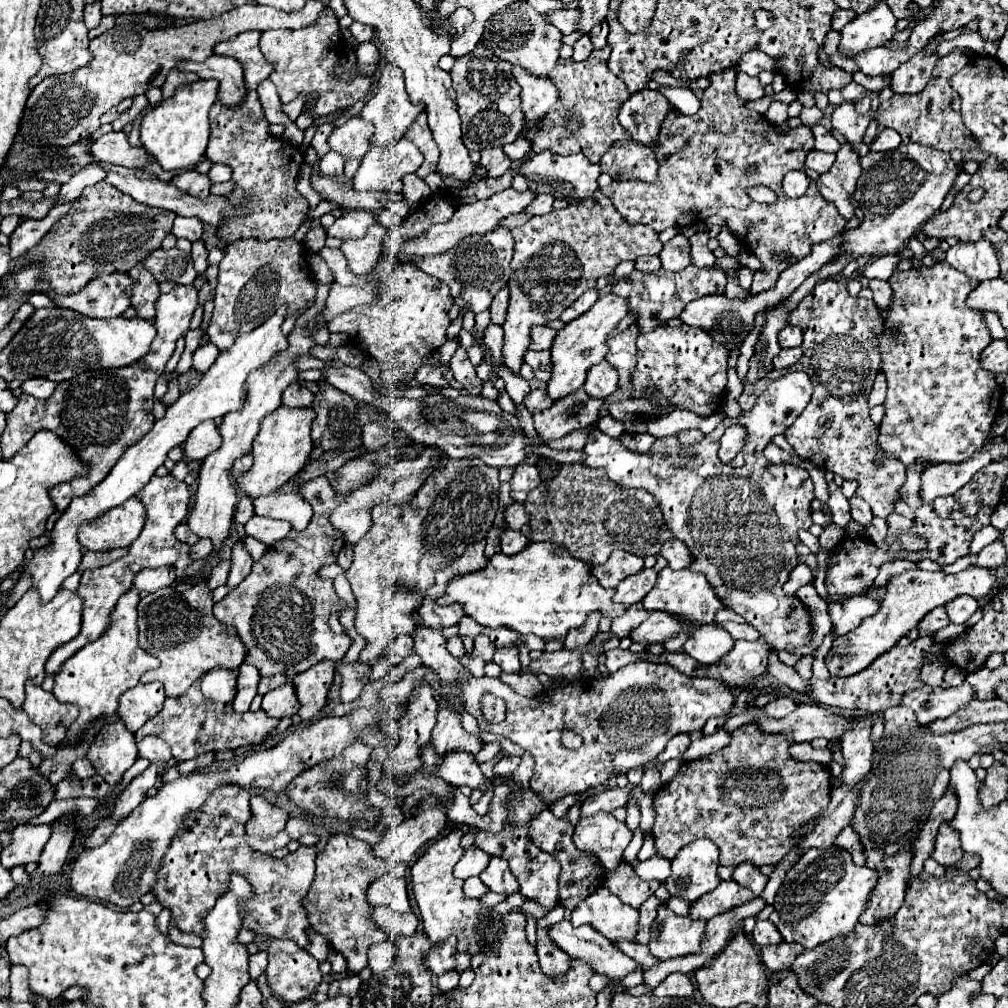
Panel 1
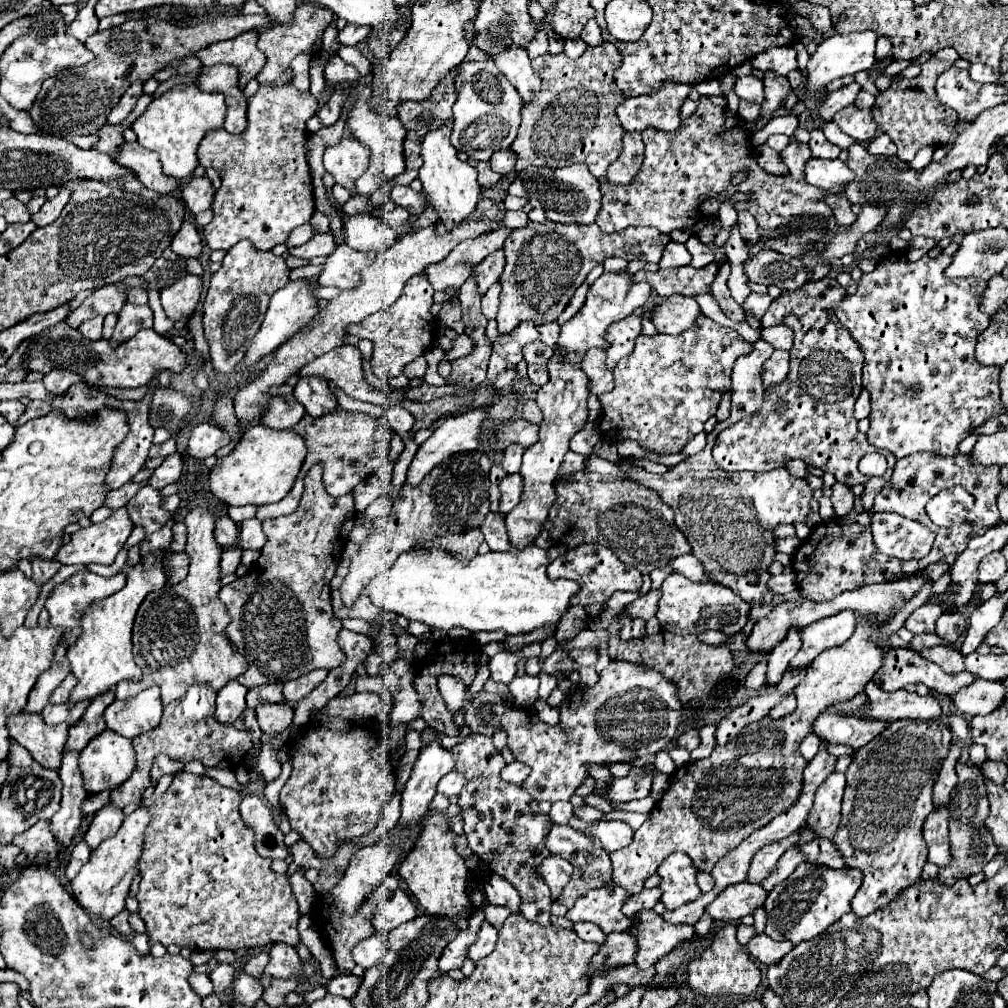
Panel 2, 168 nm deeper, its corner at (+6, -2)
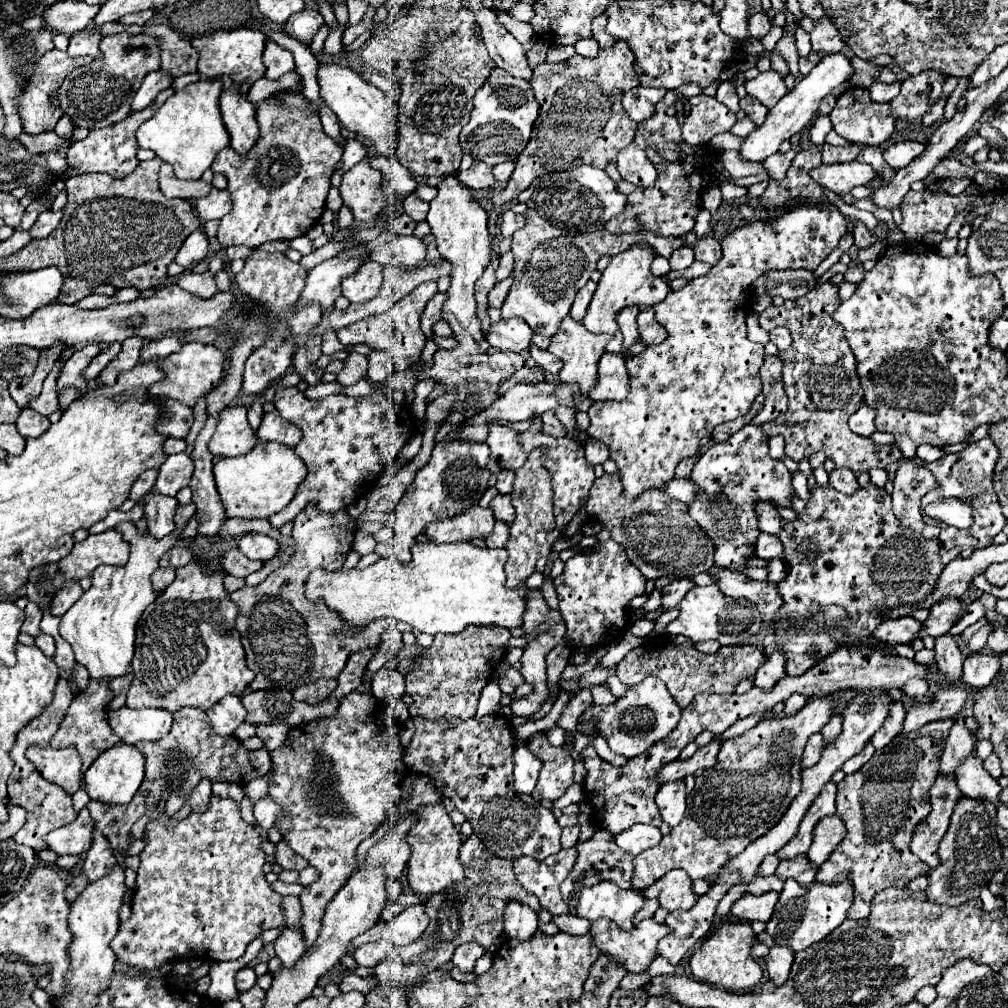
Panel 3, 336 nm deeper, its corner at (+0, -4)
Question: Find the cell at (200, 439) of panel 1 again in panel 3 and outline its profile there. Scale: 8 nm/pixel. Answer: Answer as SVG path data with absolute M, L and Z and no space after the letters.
M234 406L220 412L216 432L208 442L208 450L214 456L240 456L256 444L256 434L248 426L246 408Z

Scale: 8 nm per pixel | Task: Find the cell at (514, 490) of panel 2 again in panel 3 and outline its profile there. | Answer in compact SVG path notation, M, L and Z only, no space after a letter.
M498 494L492 502L490 502L490 508L494 512L494 518L498 520L504 520L504 522L512 522L514 520L514 506L512 506L512 498L510 494Z

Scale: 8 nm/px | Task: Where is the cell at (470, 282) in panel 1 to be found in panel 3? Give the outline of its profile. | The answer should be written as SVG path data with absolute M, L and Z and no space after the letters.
M510 252L502 254L500 256L500 266L496 270L496 282L502 282L504 278L508 278L512 274L512 268L514 268L514 256Z

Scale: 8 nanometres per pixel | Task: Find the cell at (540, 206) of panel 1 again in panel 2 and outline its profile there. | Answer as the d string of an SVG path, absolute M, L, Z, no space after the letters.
M526 204L522 210L516 210L516 212L504 212L504 218L502 218L502 224L506 226L506 228L522 228L522 226L526 226L526 222L528 222L528 212L532 210L532 206L530 204Z

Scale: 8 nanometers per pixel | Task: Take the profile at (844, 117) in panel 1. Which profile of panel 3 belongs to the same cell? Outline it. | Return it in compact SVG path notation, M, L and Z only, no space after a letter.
M850 88L850 90L846 90L838 98L834 110L830 112L830 120L832 120L834 130L840 136L844 136L846 140L850 140L854 144L862 144L862 146L880 146L894 132L894 120L890 116L888 104L876 104L876 102L872 102L866 88Z

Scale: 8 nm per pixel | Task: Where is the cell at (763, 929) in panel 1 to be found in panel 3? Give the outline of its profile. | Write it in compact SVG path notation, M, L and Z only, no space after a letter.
M772 946L764 960L766 960L766 970L768 970L770 980L774 984L784 984L794 960L794 952L784 946Z

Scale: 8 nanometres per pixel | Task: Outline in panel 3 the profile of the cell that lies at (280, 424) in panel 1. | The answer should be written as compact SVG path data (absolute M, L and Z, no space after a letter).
M258 440L256 446L242 456L222 458L214 464L216 488L230 518L268 518L280 512L294 498L304 476L306 466L294 448L264 440Z

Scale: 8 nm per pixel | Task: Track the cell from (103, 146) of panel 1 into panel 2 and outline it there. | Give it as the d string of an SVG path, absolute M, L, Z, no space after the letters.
M138 142L132 144L124 144L120 150L120 156L116 158L116 162L128 170L134 170L138 174L138 178L142 180L142 184L158 194L170 194L176 192L180 186L180 180L170 178L162 172L158 154L142 148Z

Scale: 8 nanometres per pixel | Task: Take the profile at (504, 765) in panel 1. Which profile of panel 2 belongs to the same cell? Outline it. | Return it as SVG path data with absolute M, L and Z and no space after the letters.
M514 760L512 764L508 764L504 770L502 770L502 778L506 782L514 782L514 784L522 784L530 774L530 768L518 760Z

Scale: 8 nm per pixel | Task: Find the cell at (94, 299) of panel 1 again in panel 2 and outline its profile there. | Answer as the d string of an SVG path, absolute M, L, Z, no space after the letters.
M96 316L96 318L88 320L88 322L84 322L78 330L86 340L100 340L102 338L102 324L104 324L104 318Z

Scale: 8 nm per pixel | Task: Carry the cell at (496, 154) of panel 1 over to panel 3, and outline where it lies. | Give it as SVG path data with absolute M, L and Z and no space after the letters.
M476 160L468 170L458 172L458 180L472 190L490 190L496 184L492 166L484 164L482 160Z

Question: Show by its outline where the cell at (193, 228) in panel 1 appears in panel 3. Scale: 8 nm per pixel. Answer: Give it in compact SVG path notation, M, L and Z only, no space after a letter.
M196 230L182 244L180 252L176 254L176 262L184 268L190 268L190 266L202 262L206 258L206 254L208 254L208 238L204 232Z

